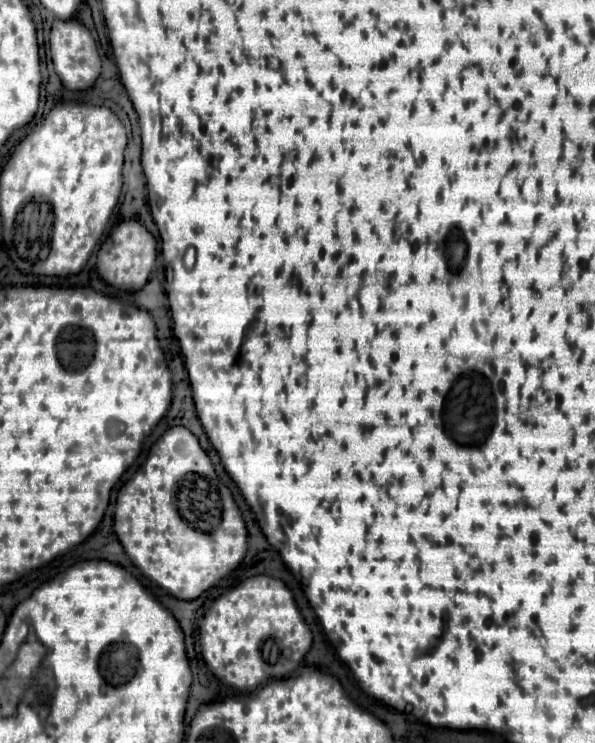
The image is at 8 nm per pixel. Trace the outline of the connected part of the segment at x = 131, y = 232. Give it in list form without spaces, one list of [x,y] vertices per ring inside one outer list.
[[[124,220],[112,230],[108,240],[102,242],[96,266],[100,276],[108,284],[122,290],[140,290],[146,284],[154,268],[154,262],[156,262],[156,238],[138,220]]]

